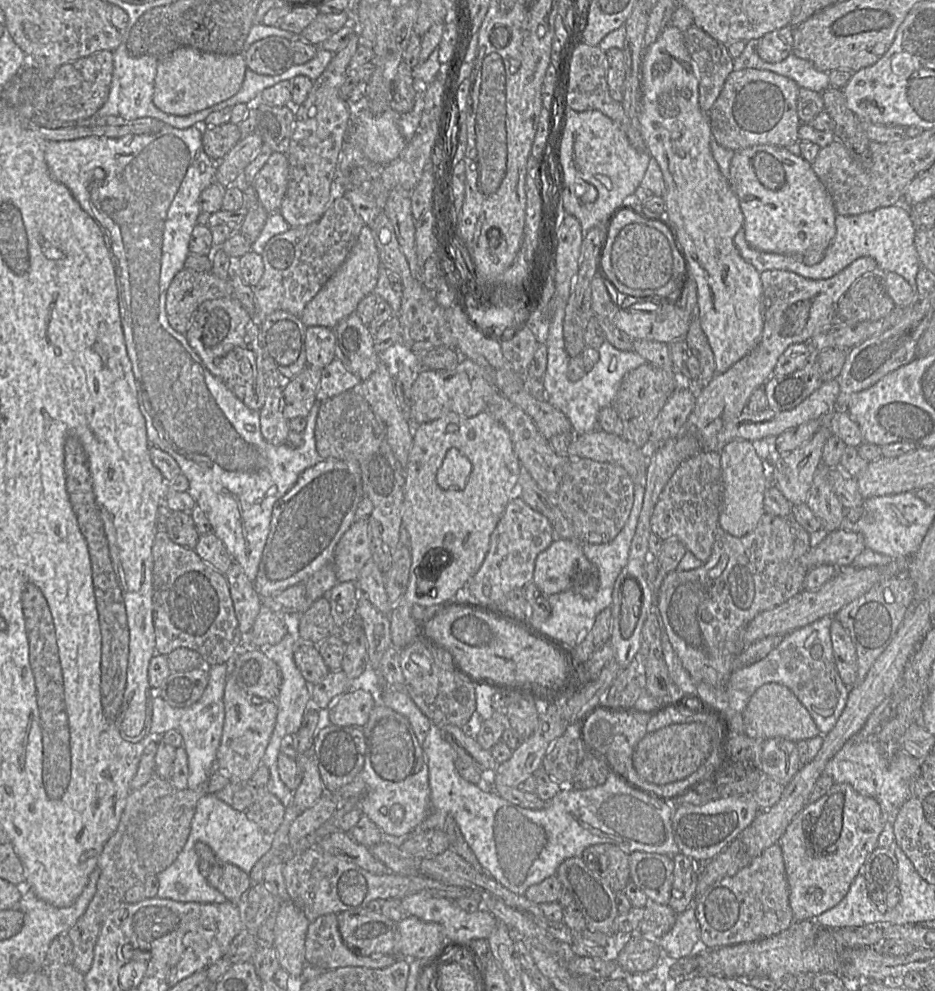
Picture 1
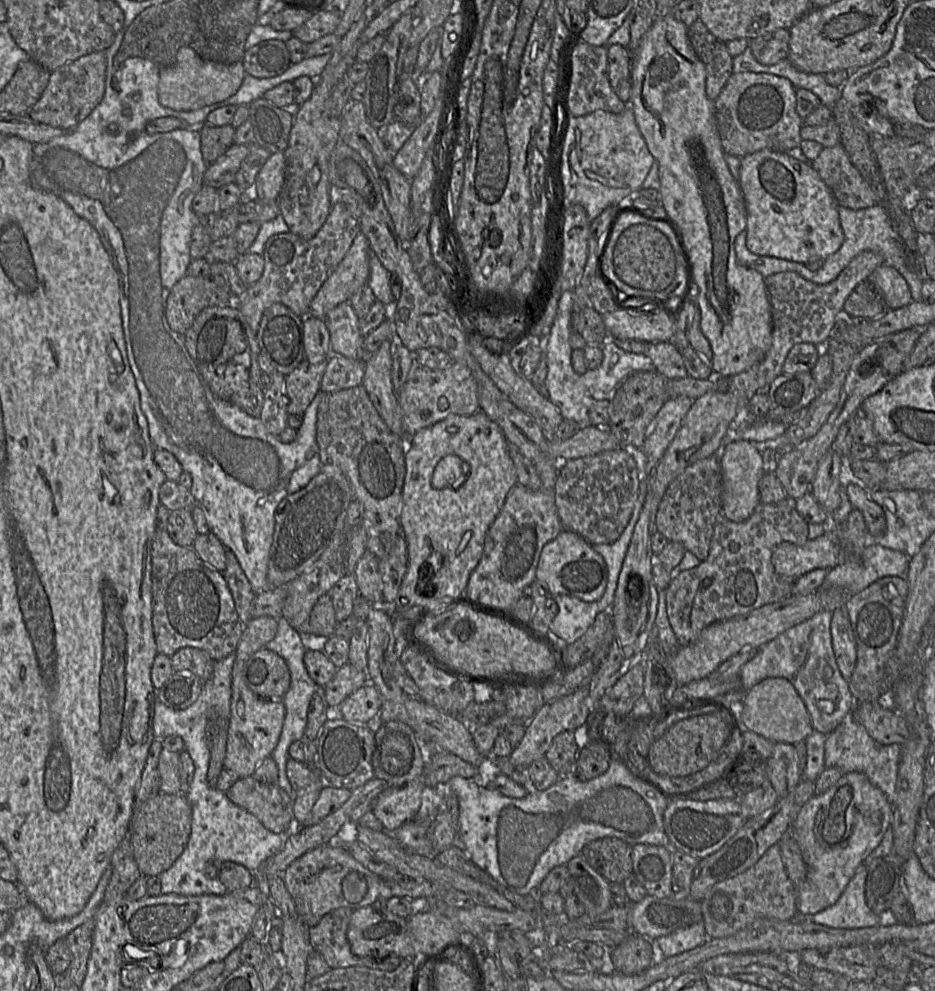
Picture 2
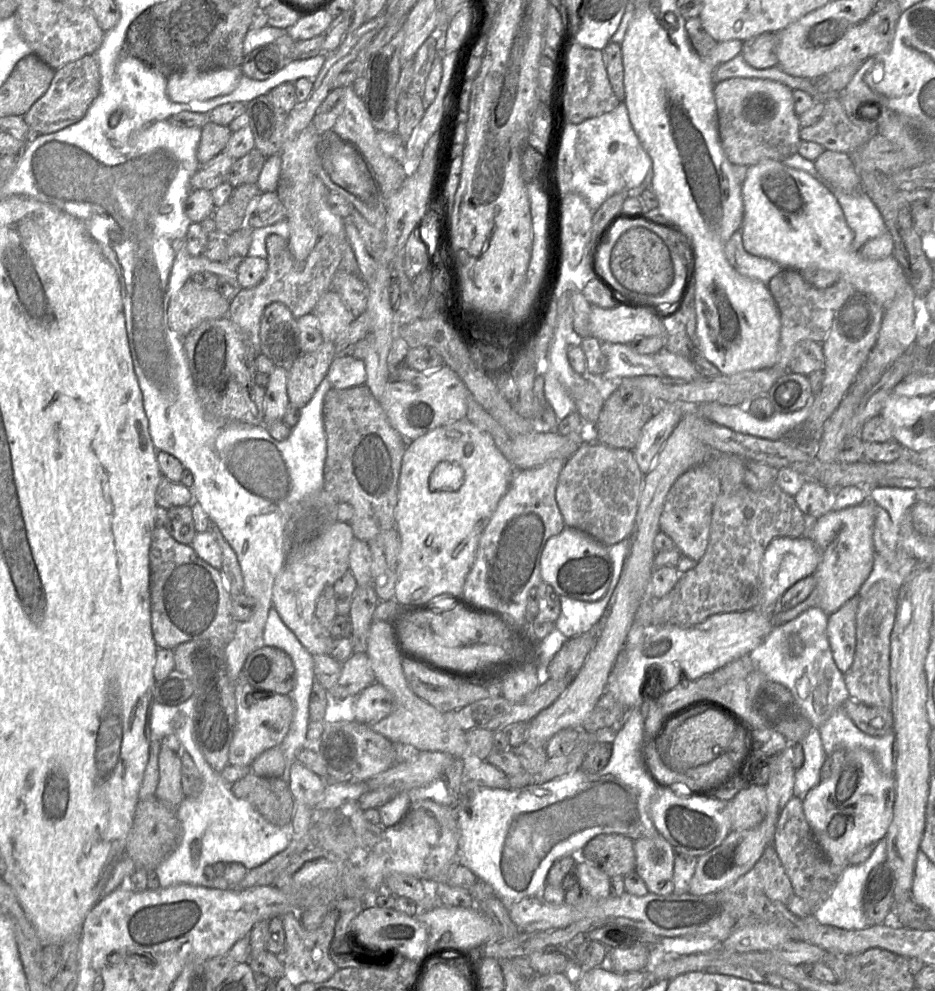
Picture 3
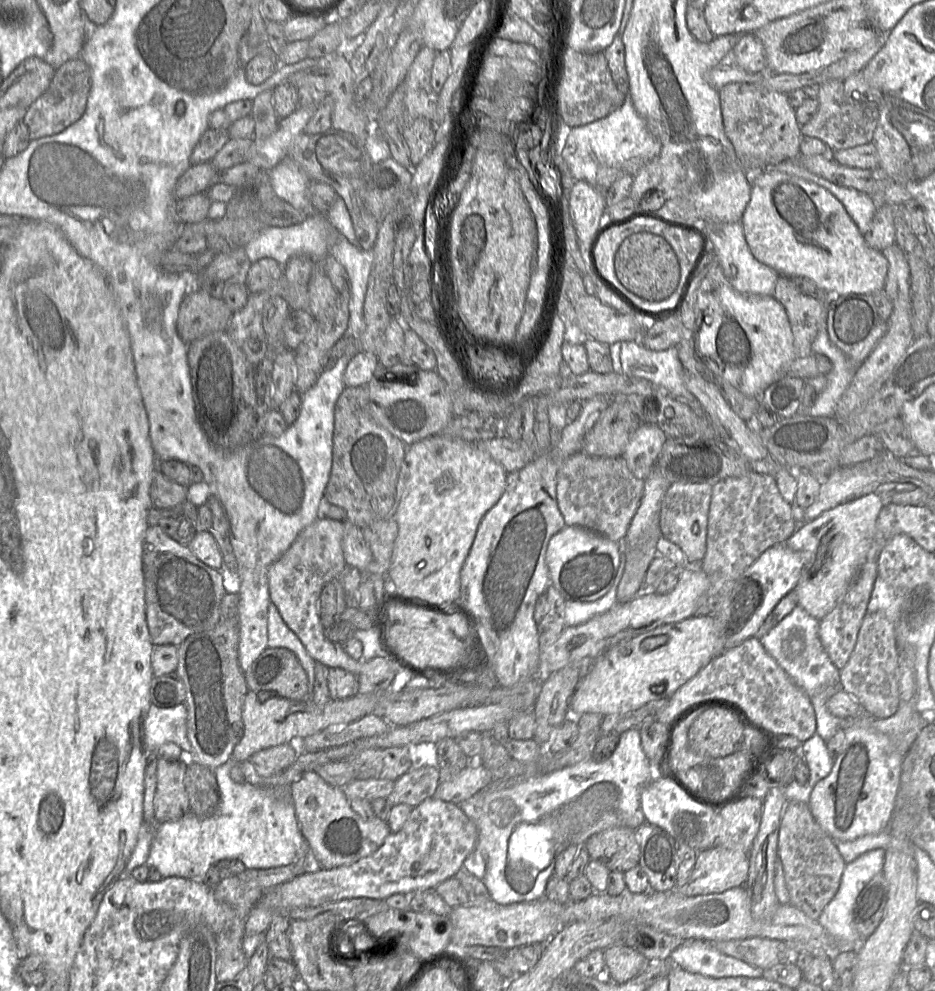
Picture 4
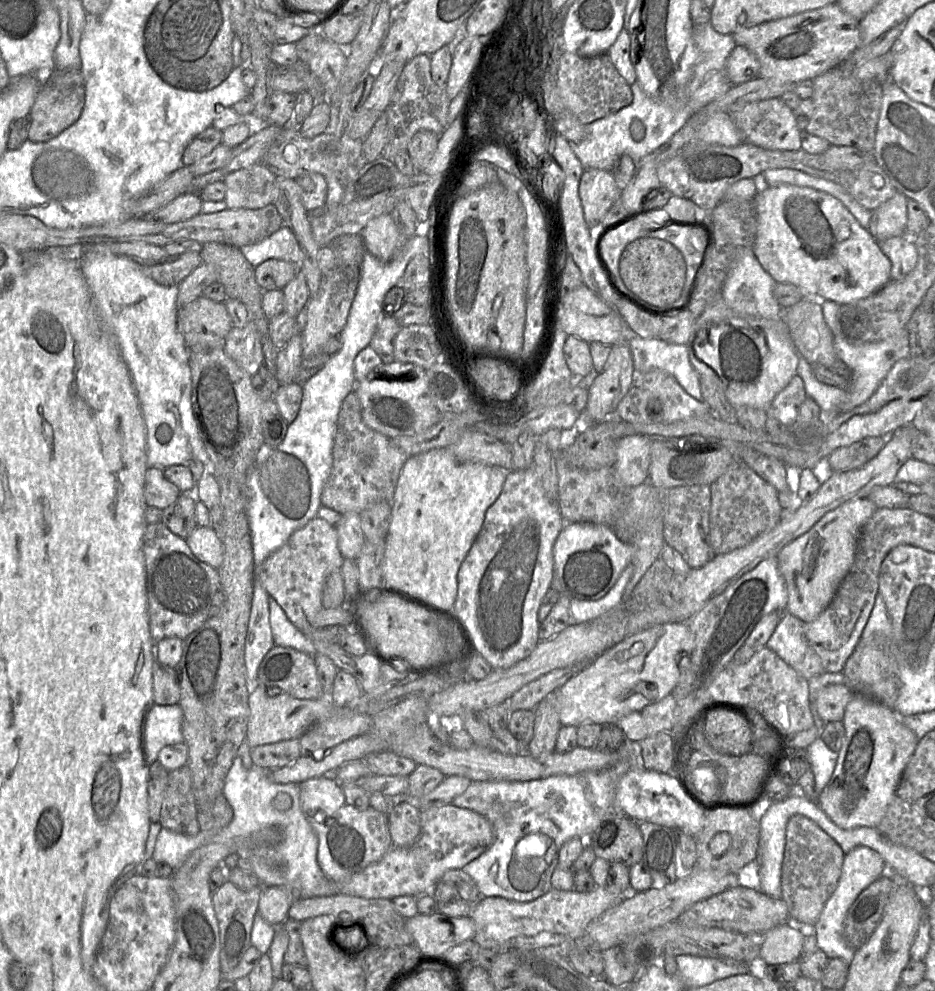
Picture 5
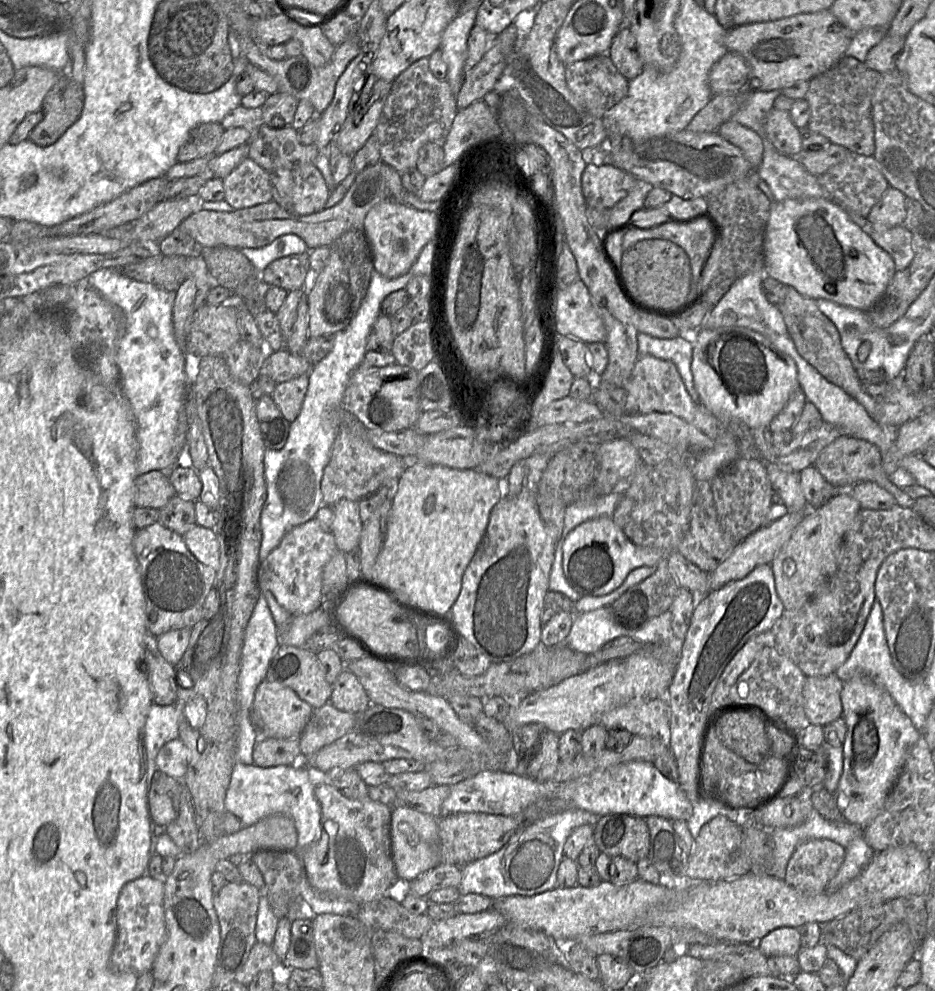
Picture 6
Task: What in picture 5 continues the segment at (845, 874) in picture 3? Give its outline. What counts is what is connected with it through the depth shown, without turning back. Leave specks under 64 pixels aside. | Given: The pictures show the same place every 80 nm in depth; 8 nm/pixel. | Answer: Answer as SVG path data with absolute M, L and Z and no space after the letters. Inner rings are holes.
M857 846L845 854L842 873L837 888L827 900L824 908L814 924L813 932L817 938L818 948L822 950L829 959L838 958L850 965L853 961L855 950L847 945L843 938L844 920L855 902L858 895L879 877L890 877L894 875L892 870L887 870L887 865L882 856L867 846Z

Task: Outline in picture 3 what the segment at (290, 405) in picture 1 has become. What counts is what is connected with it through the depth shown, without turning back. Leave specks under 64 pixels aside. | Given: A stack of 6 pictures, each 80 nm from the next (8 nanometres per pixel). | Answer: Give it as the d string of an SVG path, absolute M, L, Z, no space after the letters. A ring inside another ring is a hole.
M324 341L311 353L303 353L288 370L287 394L289 405L302 408L315 394L336 357L336 345Z

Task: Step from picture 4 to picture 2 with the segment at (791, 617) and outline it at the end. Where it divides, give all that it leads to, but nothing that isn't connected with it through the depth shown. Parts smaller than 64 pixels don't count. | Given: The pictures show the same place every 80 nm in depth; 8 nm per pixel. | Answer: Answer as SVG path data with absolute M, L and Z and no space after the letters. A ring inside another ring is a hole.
M820 611L761 646L757 655L740 669L741 688L723 692L713 698L730 707L732 702L742 705L745 693L753 686L768 678L783 678L793 685L803 700L814 730L827 736L855 706L849 684L842 676L835 659L830 631L831 620L832 612Z

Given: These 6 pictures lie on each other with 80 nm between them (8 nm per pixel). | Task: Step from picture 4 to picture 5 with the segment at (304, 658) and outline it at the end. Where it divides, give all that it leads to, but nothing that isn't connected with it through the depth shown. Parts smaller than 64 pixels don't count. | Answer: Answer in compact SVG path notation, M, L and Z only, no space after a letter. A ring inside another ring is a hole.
M269 594L268 603L275 646L291 647L314 657L316 652L311 641L288 619L284 610Z

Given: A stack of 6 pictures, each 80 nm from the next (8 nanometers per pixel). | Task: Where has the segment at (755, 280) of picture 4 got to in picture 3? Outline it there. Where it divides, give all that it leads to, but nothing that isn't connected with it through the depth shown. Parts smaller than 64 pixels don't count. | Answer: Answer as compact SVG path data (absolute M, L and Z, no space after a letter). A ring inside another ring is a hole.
M742 230L736 231L724 247L729 264L741 275L758 280L765 285L784 268L778 263L748 253L742 240Z

